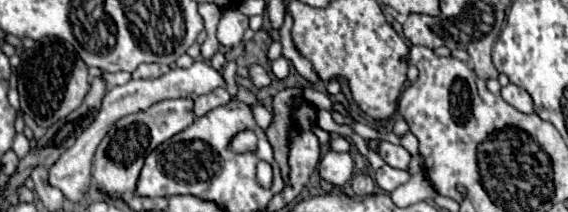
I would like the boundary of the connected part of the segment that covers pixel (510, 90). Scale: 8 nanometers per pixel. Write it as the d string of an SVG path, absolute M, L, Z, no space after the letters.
M506 85L506 87L502 87L502 99L506 101L506 103L510 103L512 107L516 107L518 111L522 111L522 113L532 113L534 111L534 105L532 105L532 97L528 95L528 91L526 89L522 89L522 87L518 87L518 85Z

